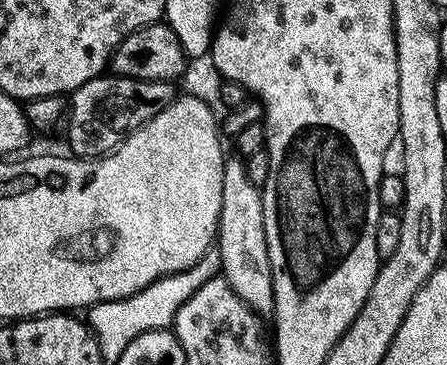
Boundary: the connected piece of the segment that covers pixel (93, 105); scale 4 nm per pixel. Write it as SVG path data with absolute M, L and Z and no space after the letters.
M101 75L82 83L82 87L70 95L66 105L68 145L72 148L69 150L81 159L104 156L110 149L108 125L119 135L139 129L173 101L172 88L174 85L171 81L143 81L115 75Z

